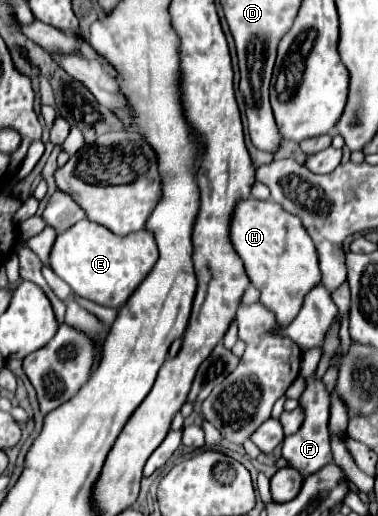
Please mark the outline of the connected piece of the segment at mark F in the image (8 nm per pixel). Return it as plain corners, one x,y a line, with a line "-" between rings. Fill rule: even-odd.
310,377
306,391
300,397
300,405
304,407
306,419
302,427
294,433
288,435
282,443
282,457
290,461
290,467
298,469
302,477
308,477
316,471
320,471
324,465
332,463
332,453
330,453
330,437
328,437
328,407
330,407
330,393
324,389
324,383

